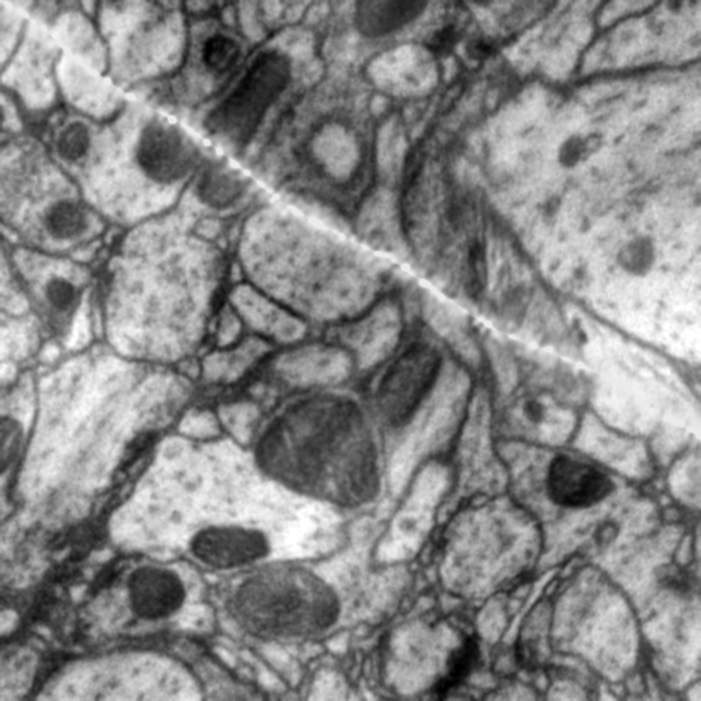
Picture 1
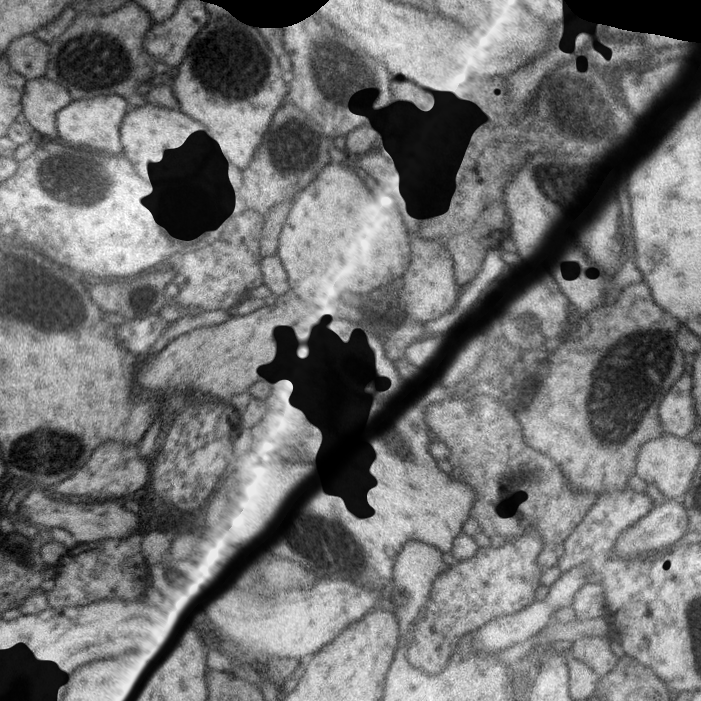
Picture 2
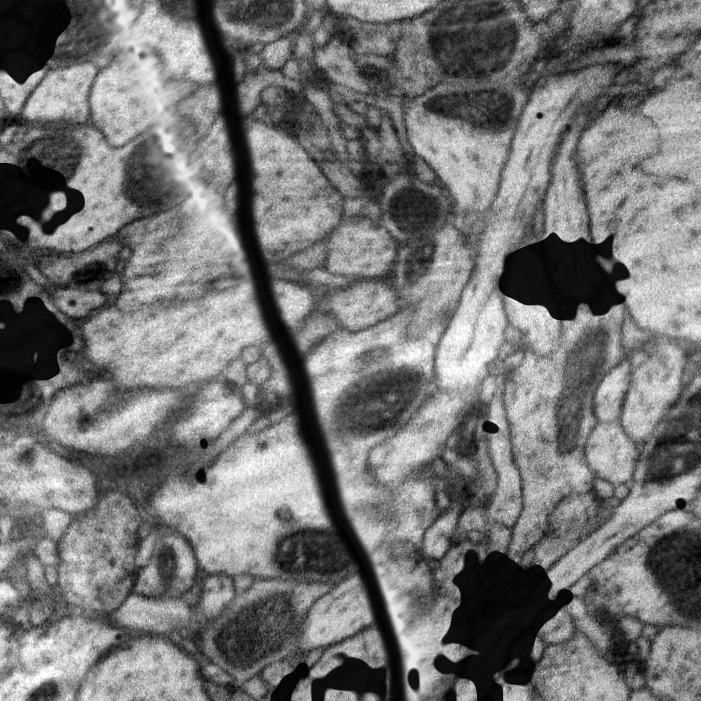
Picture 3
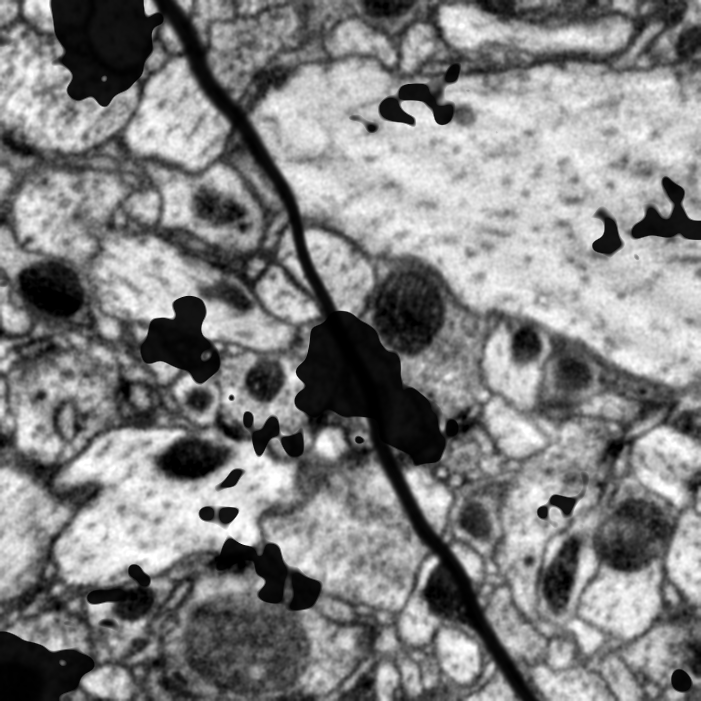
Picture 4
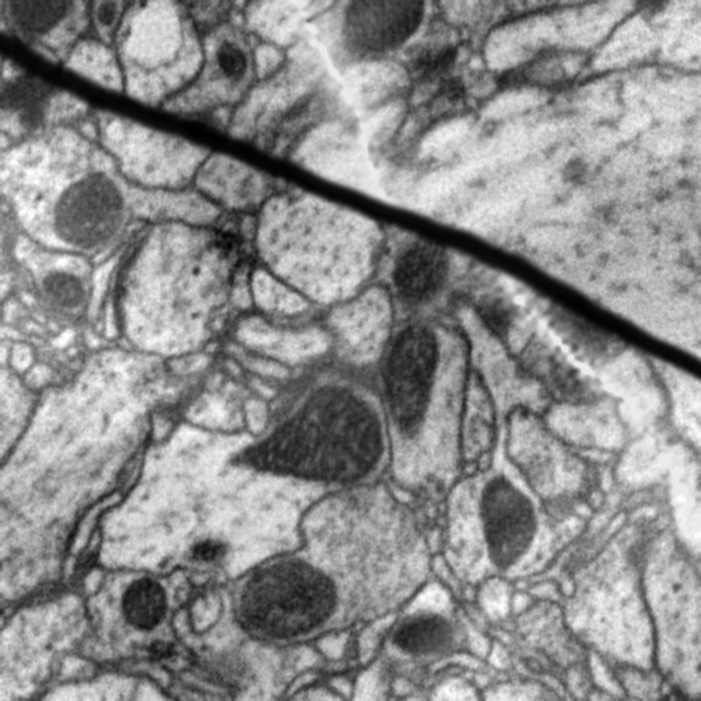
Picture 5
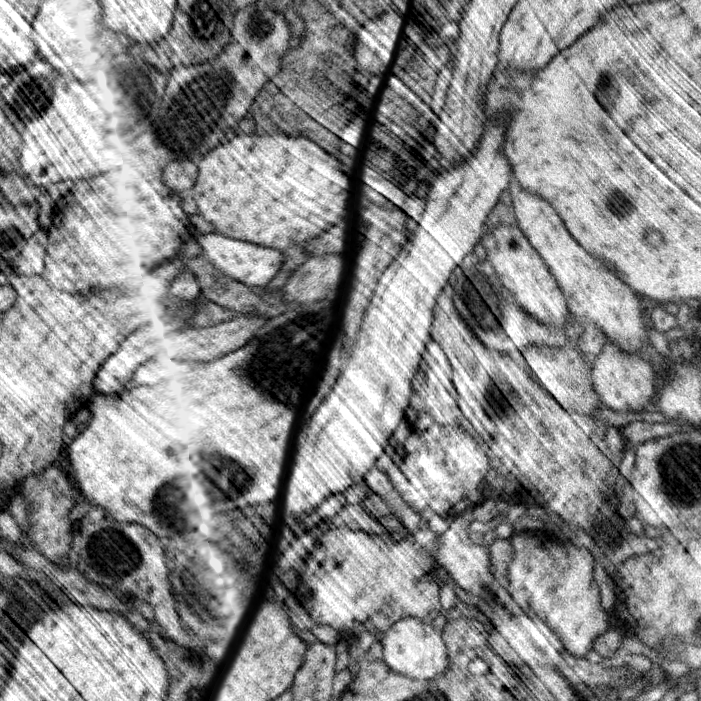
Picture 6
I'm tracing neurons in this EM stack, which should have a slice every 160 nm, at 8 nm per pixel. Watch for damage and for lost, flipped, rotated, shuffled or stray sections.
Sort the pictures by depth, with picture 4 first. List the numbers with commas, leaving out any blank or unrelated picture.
4, 5, 1, 6, 3, 2

